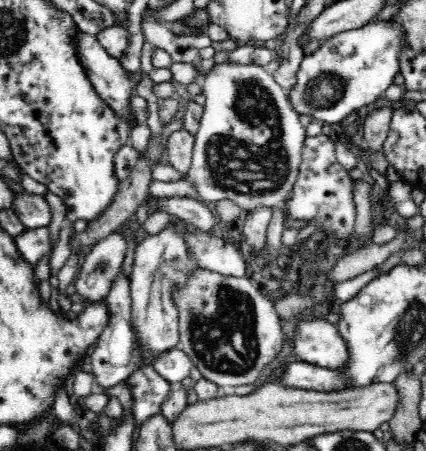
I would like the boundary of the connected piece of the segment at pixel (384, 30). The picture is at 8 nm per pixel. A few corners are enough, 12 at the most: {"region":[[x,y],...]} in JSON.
{"region":[[388,19],[304,55],[292,109],[330,125],[384,95],[406,35]]}

